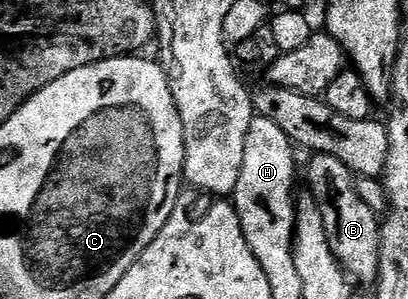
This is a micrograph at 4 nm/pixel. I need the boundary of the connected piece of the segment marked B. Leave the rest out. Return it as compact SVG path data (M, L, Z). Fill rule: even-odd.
M311 154L311 163L307 166L307 182L309 193L317 200L317 208L321 208L321 216L325 220L325 232L329 232L329 244L331 250L337 256L340 266L352 279L359 282L374 283L379 276L379 235L381 233L380 215L365 200L361 200L356 175L351 173L337 156L325 156L324 154Z

